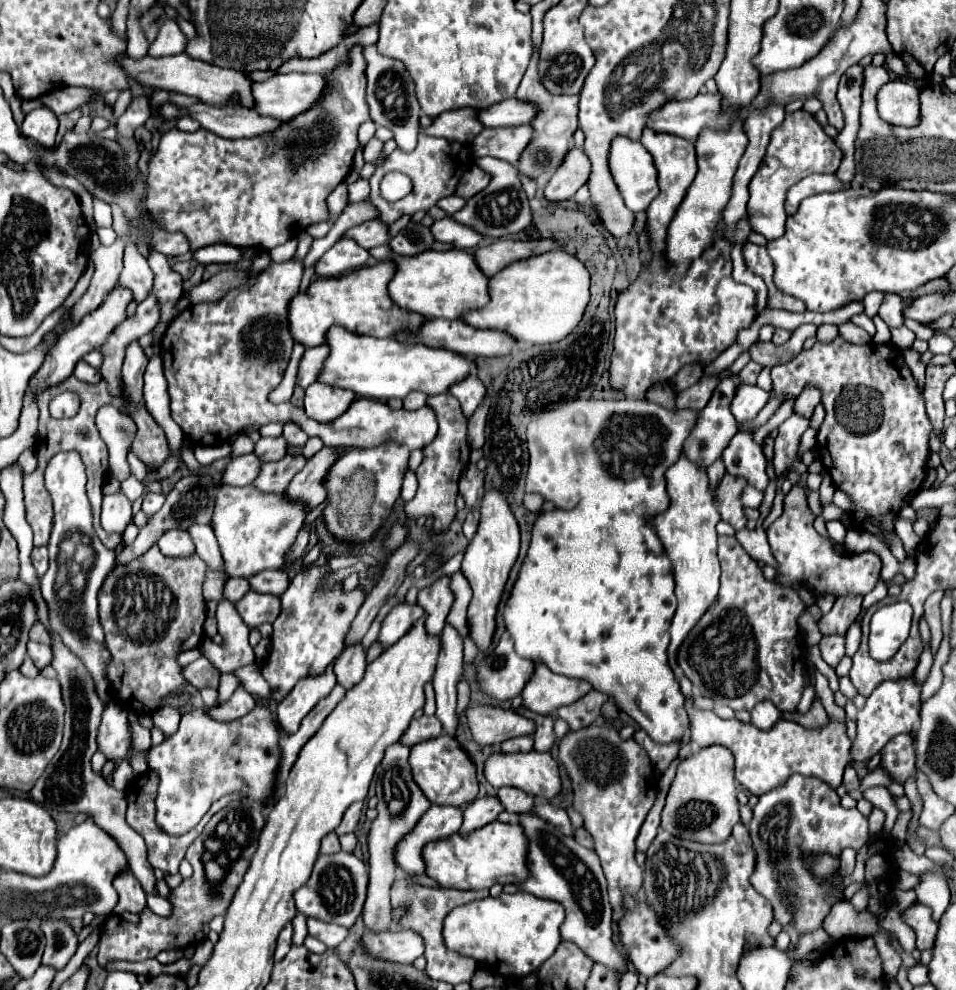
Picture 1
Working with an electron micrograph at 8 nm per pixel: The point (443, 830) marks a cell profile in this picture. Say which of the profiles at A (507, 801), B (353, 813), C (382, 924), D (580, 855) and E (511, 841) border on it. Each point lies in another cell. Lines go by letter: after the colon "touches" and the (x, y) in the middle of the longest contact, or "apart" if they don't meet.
A: apart
B: apart
C: touches (400, 839)
D: apart
E: touches (428, 844)

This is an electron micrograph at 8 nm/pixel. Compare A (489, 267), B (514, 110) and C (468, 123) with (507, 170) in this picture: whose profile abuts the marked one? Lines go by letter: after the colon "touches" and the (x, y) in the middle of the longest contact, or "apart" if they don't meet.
A: touches (502, 237)
B: apart
C: apart

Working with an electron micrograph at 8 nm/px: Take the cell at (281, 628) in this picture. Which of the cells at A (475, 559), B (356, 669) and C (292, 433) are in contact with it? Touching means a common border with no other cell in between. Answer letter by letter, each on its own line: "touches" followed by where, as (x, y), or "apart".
A: apart
B: touches (339, 655)
C: apart

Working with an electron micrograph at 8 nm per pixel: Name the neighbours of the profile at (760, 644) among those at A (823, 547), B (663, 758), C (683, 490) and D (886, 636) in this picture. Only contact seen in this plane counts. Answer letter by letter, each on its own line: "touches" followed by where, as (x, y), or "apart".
A: touches (782, 584)
B: apart
C: touches (707, 608)
D: apart

